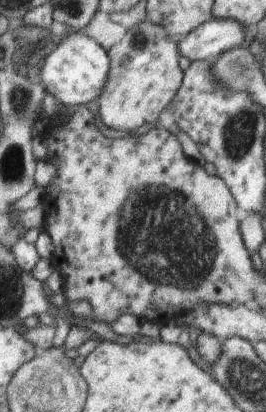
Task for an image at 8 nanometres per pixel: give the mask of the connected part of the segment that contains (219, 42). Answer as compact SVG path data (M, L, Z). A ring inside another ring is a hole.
M211 18L184 37L180 37L179 51L189 61L216 60L224 52L241 45L245 34L243 25L235 19Z

